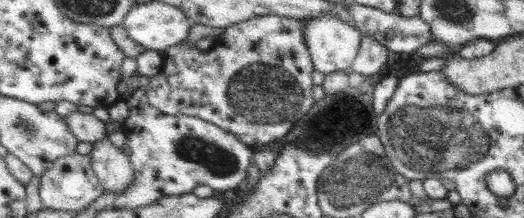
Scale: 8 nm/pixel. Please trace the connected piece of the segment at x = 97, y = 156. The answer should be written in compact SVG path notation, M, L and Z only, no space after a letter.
M110 139L96 142L90 155L97 177L101 179L107 193L120 195L135 185L136 171L131 157Z

